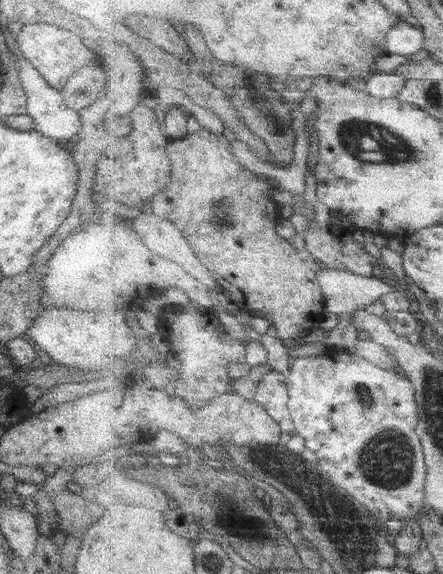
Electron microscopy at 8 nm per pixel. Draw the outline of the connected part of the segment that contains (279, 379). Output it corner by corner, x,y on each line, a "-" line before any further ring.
271,370
259,380
253,399
261,404
277,423
282,433
296,434
296,427
288,408
290,395
286,384
286,373

